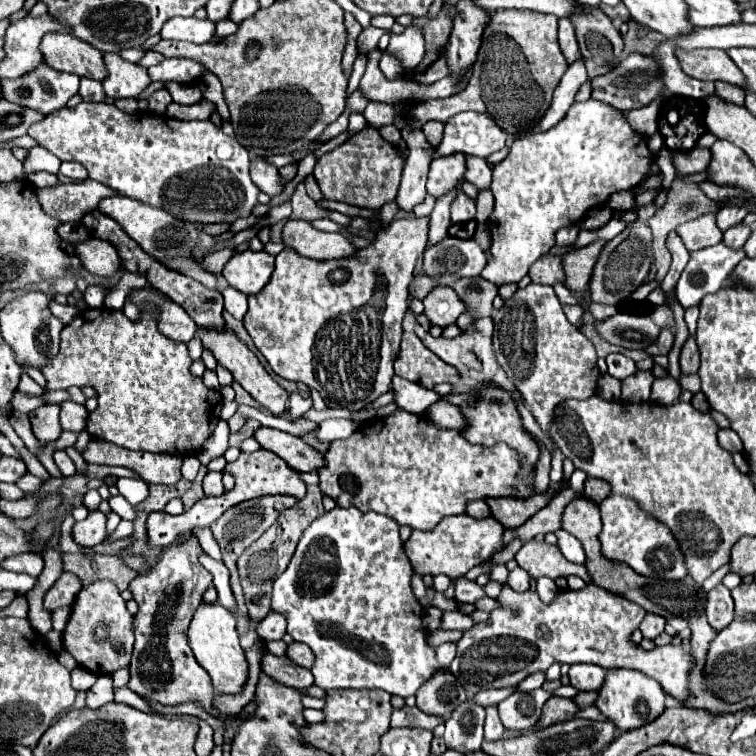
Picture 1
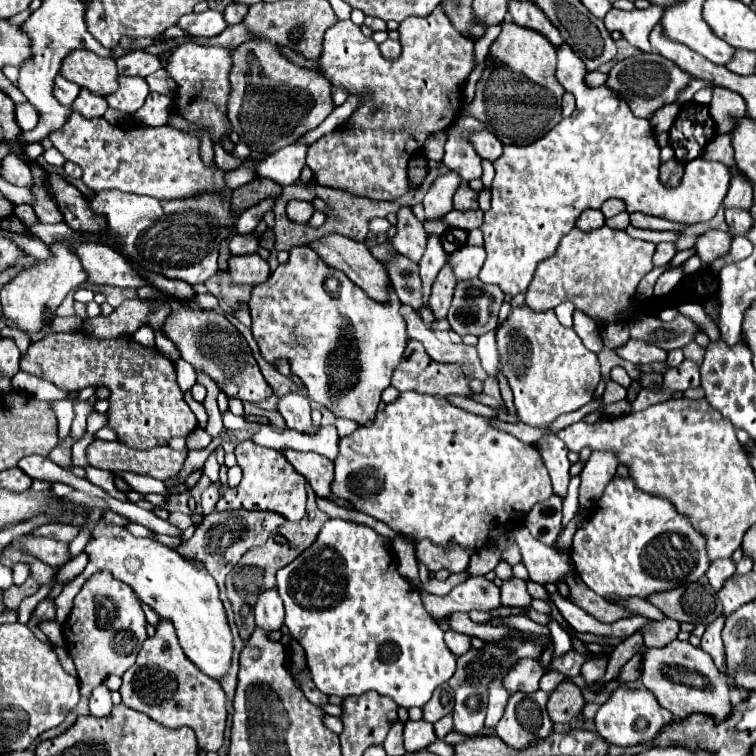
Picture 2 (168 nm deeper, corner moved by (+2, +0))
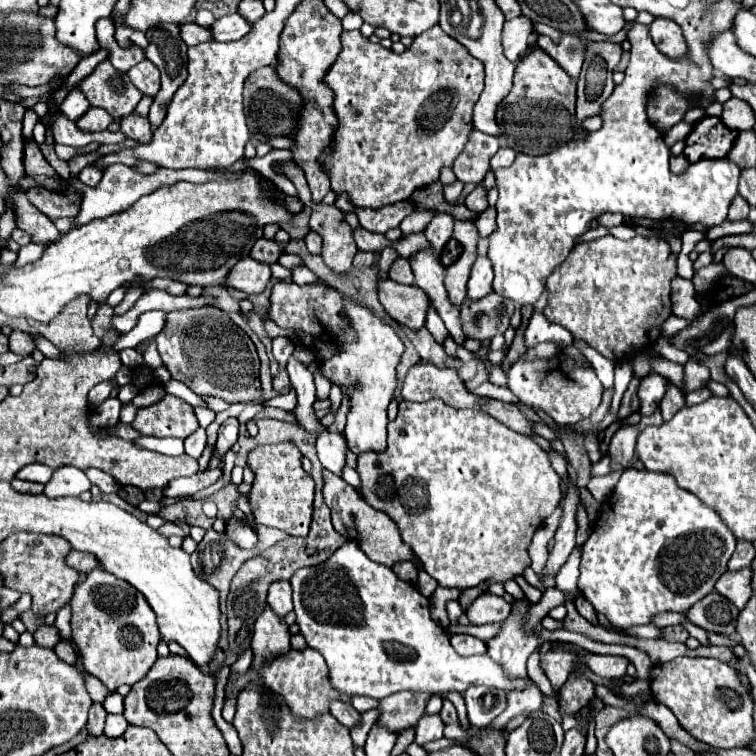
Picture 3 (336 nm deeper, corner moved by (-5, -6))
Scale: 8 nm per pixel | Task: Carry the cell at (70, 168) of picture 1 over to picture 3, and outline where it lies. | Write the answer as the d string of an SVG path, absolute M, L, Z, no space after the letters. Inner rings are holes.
M85 166L85 168L79 172L79 180L83 180L83 182L89 184L89 186L97 186L101 176L103 176L103 172L97 170L95 166Z

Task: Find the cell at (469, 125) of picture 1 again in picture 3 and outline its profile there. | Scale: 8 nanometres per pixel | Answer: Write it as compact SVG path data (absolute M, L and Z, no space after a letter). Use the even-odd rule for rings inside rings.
M499 148L497 154L491 158L491 168L497 170L497 168L503 168L503 166L511 166L513 160L515 160L515 150Z

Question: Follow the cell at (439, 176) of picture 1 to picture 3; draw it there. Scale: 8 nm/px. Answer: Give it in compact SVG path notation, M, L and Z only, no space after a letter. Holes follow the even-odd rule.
M435 212L433 220L425 228L425 236L435 250L443 250L443 246L449 242L451 232L453 232L453 224L455 224L455 218L451 214Z

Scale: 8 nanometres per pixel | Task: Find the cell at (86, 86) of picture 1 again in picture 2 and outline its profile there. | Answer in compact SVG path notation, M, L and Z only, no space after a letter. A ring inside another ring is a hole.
M80 90L78 98L74 100L72 104L72 110L80 112L82 116L88 116L88 118L96 118L96 116L102 116L106 112L108 104L102 96L94 96L90 90Z

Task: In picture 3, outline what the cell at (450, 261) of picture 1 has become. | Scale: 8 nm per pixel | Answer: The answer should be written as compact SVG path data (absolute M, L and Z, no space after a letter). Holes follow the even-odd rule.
M479 256L471 268L471 276L467 282L467 298L479 300L491 292L493 282L493 270L487 256Z

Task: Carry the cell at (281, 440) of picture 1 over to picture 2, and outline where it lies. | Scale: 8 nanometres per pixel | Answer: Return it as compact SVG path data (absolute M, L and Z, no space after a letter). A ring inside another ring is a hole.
M286 450L282 454L288 458L288 462L294 466L294 470L300 472L310 482L310 486L314 488L318 498L328 498L342 508L354 510L352 504L346 504L346 500L340 500L338 496L332 494L334 464L328 458L324 458L316 452L296 452L296 450Z

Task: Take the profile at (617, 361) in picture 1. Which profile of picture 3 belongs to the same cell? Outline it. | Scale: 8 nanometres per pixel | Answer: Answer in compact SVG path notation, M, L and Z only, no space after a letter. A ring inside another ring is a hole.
M651 373L643 378L637 393L640 414L651 414L657 408L657 404L660 404L665 394L667 382L666 378L657 373Z

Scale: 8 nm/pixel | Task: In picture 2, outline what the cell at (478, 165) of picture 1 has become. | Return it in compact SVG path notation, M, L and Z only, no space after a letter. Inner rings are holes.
M458 116L456 126L448 132L442 164L454 170L466 182L482 176L482 166L480 166L482 158L470 144L470 134L480 130L486 130L484 124L480 124L480 120L472 116Z

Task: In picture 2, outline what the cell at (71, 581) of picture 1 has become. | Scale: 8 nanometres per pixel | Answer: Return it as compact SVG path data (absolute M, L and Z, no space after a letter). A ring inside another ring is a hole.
M42 600L36 610L32 612L32 618L28 620L28 628L34 632L34 635L42 642L51 645L52 643L48 640L45 634L40 632L38 624L44 622L44 620L54 620L54 614L56 614L56 608L54 608L54 602L52 600Z

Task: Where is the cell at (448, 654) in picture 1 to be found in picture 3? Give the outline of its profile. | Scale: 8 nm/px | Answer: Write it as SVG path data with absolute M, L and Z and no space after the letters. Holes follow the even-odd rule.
M469 634L451 636L451 646L461 656L473 656L473 654L485 654L487 652L487 644L475 636L469 636Z

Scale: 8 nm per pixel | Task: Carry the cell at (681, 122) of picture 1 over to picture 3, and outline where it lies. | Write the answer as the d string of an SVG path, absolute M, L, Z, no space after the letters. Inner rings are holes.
M705 116L703 120L693 124L693 130L685 138L683 154L691 164L705 158L725 158L735 138L737 132L723 126L719 118Z

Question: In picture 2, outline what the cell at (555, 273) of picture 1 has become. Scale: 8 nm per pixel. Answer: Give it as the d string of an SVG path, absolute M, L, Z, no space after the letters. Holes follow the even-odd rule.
M608 226L592 232L574 228L560 240L556 254L538 264L534 280L526 292L526 304L532 306L534 312L546 312L570 300L576 310L590 316L598 328L612 322L628 322L638 308L636 286L654 268L654 250L656 244L634 240L624 236L622 230L612 230Z

